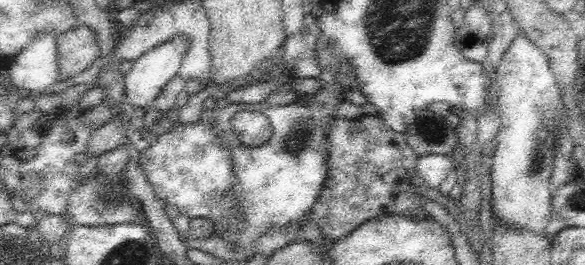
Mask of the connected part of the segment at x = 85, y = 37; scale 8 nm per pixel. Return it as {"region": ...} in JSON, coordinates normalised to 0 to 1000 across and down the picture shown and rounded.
{"region":[[[140,91],[94,140],[101,302],[115,302],[142,272],[168,219],[169,170],[162,125]]]}

